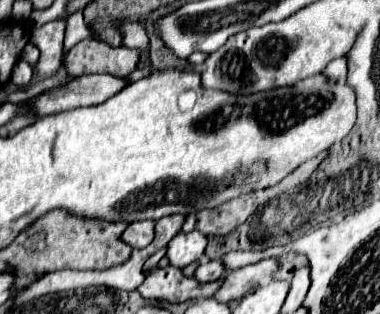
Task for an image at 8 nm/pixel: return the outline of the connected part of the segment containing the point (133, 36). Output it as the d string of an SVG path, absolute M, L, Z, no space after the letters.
M121 22L119 24L119 30L123 34L123 46L133 46L133 48L139 48L141 50L141 64L139 68L147 66L149 64L149 38L145 34L145 28L139 26L137 22Z

